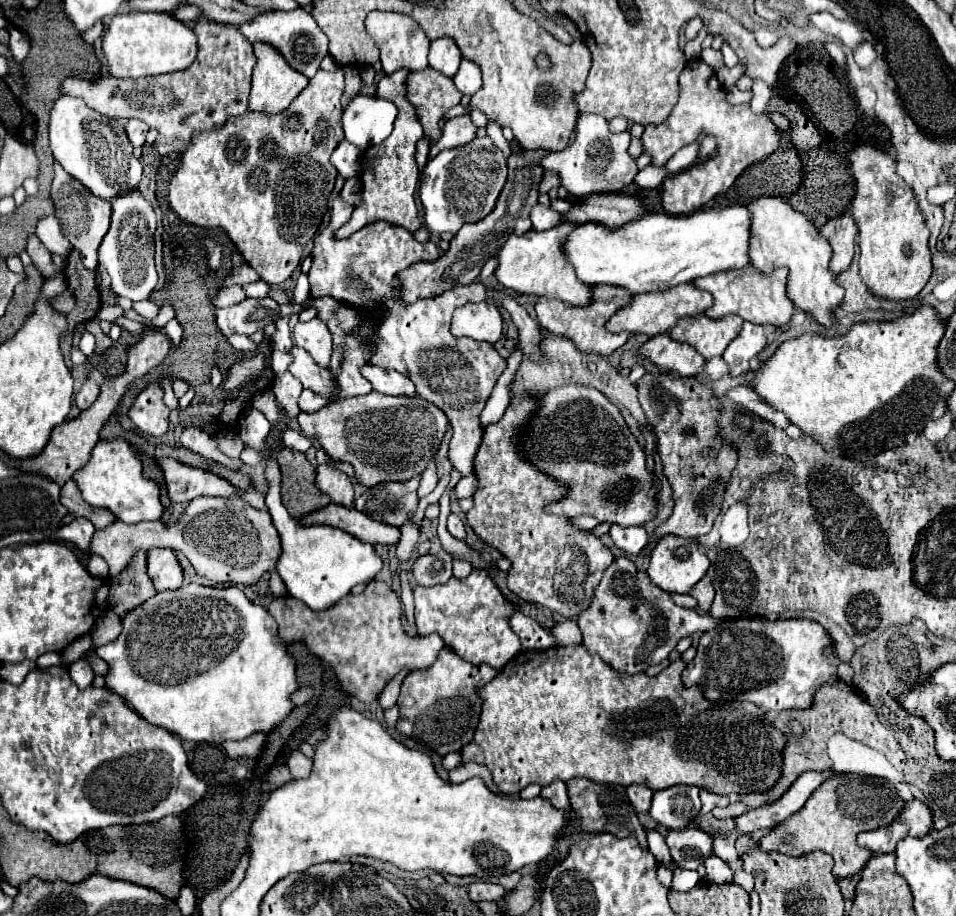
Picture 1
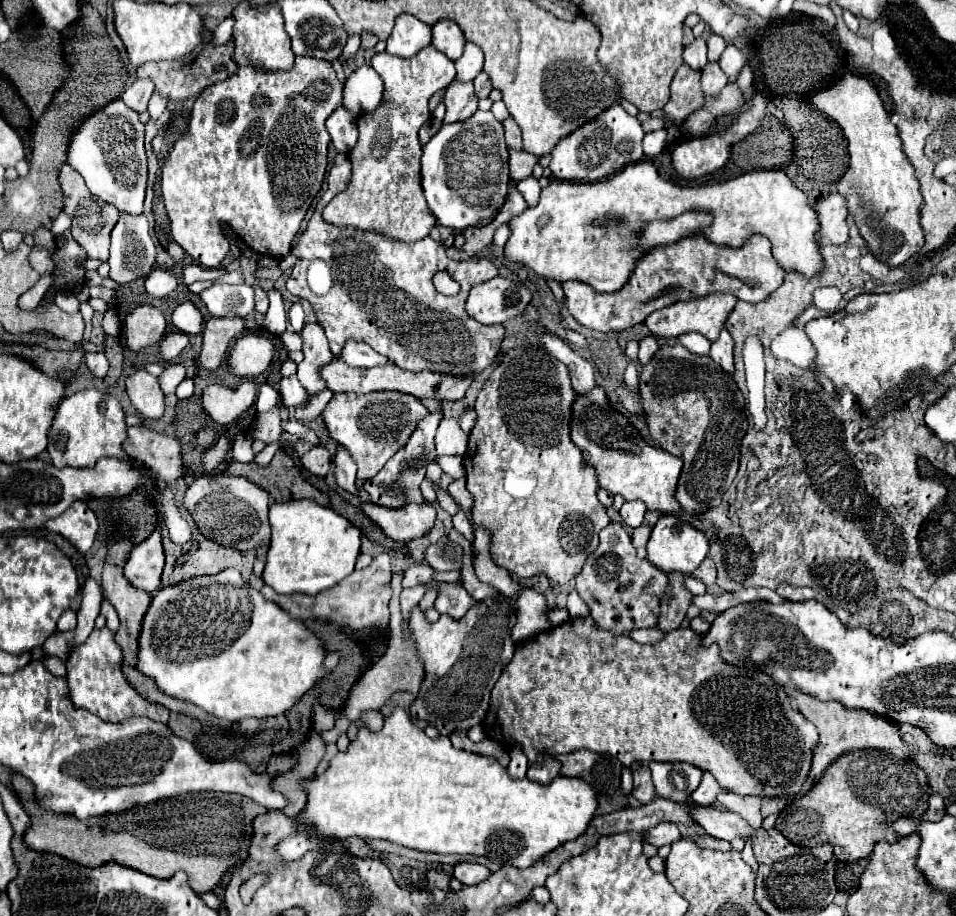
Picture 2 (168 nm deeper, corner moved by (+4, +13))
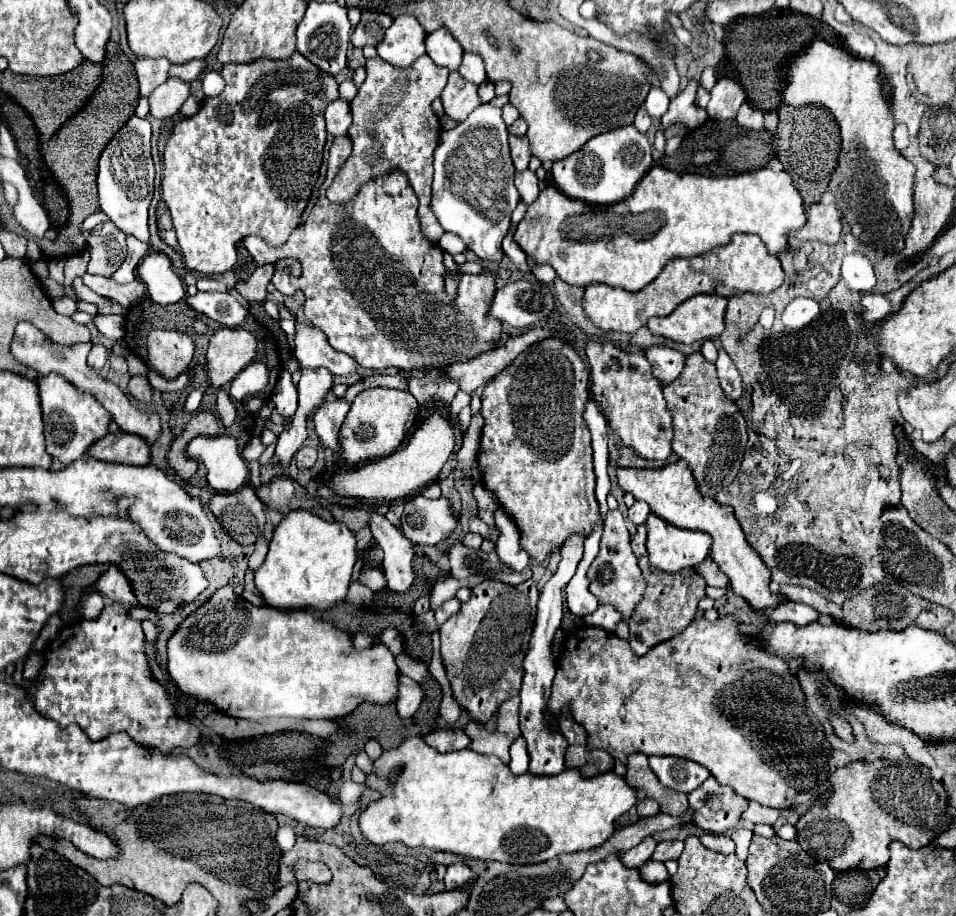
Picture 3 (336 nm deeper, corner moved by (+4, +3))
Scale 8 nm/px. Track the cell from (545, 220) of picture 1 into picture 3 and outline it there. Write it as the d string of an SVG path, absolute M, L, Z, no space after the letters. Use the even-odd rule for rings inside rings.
M524 171L524 173L516 173L516 189L522 197L522 203L526 205L532 205L536 199L538 199L538 193L540 193L540 187L538 187L538 179L532 171Z

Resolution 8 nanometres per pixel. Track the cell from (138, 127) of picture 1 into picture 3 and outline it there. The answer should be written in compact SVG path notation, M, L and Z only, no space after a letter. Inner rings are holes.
M136 59L134 67L140 83L140 97L148 97L158 85L168 79L170 63L166 63L166 59Z

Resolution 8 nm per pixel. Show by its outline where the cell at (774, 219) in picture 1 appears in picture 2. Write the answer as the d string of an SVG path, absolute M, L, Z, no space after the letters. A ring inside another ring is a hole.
M650 161L628 165L614 177L596 183L550 181L542 189L538 205L528 207L522 215L510 221L510 239L506 243L504 255L506 261L520 263L536 271L540 277L550 277L560 283L578 279L598 289L600 293L612 293L618 291L630 279L634 265L642 259L642 255L646 255L646 253L626 249L624 243L630 237L634 237L634 233L638 233L638 229L642 229L646 221L662 221L668 217L678 217L690 209L708 209L708 213L714 213L714 225L710 225L710 229L706 229L706 233L702 235L716 245L740 247L748 237L764 235L770 239L774 259L782 269L786 271L796 269L806 277L812 277L818 269L822 269L822 255L818 253L818 241L816 241L818 227L820 227L818 217L814 209L808 205L806 195L790 181L784 169L754 169L720 183L680 185L676 181L664 179L654 167L654 163Z

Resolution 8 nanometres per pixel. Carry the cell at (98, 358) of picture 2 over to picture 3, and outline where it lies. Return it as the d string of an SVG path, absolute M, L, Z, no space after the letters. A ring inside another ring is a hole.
M94 345L92 351L90 351L90 355L88 355L88 365L90 365L94 371L98 371L98 369L104 365L106 357L108 357L106 347L102 347L102 345Z

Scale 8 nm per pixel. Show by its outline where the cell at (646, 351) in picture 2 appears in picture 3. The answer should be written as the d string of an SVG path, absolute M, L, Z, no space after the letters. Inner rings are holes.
M650 347L646 359L652 365L652 373L660 383L674 381L684 367L684 353L678 353L668 347Z

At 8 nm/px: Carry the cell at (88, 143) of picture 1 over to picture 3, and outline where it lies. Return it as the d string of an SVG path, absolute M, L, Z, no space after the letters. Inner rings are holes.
M132 115L120 131L104 147L98 161L98 199L100 211L122 229L126 235L134 235L148 241L148 205L154 193L154 165L150 157L150 123Z

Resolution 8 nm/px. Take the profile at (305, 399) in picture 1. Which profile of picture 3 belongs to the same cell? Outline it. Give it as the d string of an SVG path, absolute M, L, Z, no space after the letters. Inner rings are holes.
M282 371L278 383L276 383L276 389L272 393L272 401L274 401L274 407L276 411L282 415L282 417L292 417L296 413L296 407L298 407L298 393L296 393L296 387L294 383L290 381L290 373L288 371Z

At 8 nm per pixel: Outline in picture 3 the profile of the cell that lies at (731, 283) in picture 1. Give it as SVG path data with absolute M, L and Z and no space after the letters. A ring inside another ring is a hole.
M734 235L734 239L726 245L726 247L720 247L718 251L712 251L710 255L696 255L696 257L676 257L676 259L670 259L664 269L660 271L660 275L650 283L646 285L642 291L638 293L628 293L628 291L618 291L618 289L612 289L612 287L606 287L606 285L588 285L584 289L584 297L582 297L582 311L584 315L590 319L590 323L600 329L600 331L616 331L616 333L634 333L638 331L640 327L646 325L646 321L650 317L666 317L670 315L680 303L684 303L686 299L694 297L694 295L720 295L720 297L734 297L734 295L740 295L740 293L756 293L756 295L768 295L772 293L774 289L778 289L784 281L784 273L782 273L782 267L780 267L780 261L768 253L766 245L762 243L762 239L758 235Z

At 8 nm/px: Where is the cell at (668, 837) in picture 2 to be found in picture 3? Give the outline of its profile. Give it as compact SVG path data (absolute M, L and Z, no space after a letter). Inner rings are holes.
M654 837L642 839L640 845L636 845L634 849L630 849L630 851L626 851L626 853L622 855L622 863L626 863L628 867L630 867L630 865L632 865L632 867L640 867L642 863L646 863L646 861L652 857L656 845L658 845L658 841L656 841Z

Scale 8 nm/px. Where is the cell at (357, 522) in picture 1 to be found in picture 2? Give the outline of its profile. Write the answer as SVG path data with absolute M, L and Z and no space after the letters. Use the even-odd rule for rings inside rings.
M364 503L362 511L394 541L412 541L424 537L436 523L434 503L410 503L400 509L388 509Z

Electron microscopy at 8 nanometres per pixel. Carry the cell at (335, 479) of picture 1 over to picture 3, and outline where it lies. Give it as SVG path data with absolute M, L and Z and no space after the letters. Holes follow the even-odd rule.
M302 447L296 455L296 465L298 465L298 469L312 469L316 465L316 459L318 459L316 449Z

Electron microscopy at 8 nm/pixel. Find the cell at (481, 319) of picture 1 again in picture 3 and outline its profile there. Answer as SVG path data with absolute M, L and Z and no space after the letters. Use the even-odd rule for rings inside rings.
M518 279L504 289L496 289L486 315L514 329L524 329L542 321L552 309L554 297L548 285L532 279Z

